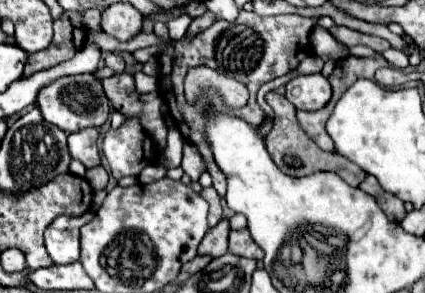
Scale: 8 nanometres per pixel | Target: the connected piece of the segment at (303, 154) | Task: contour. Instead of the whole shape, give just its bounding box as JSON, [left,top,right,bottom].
[264,92,366,186]

